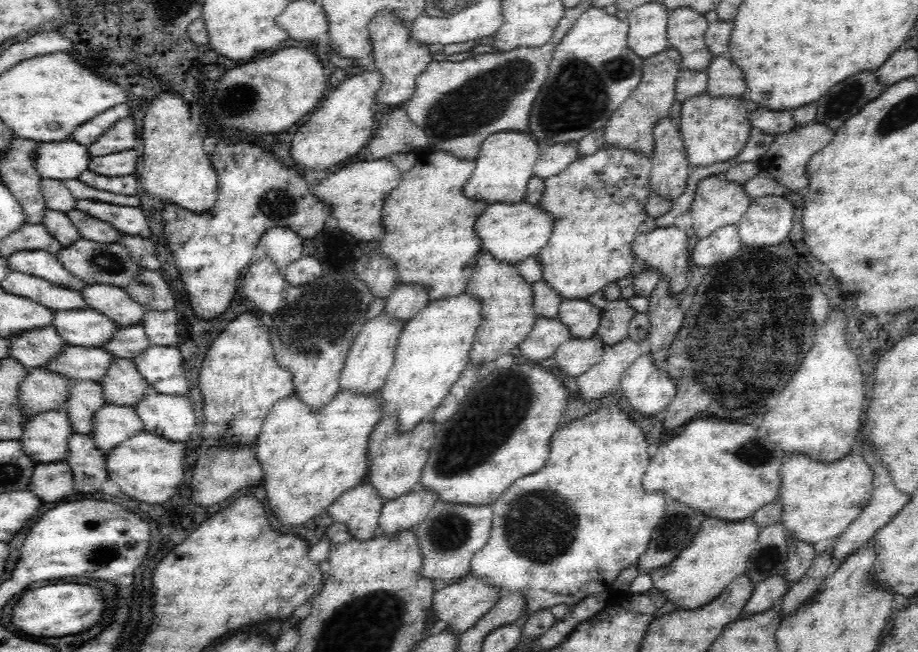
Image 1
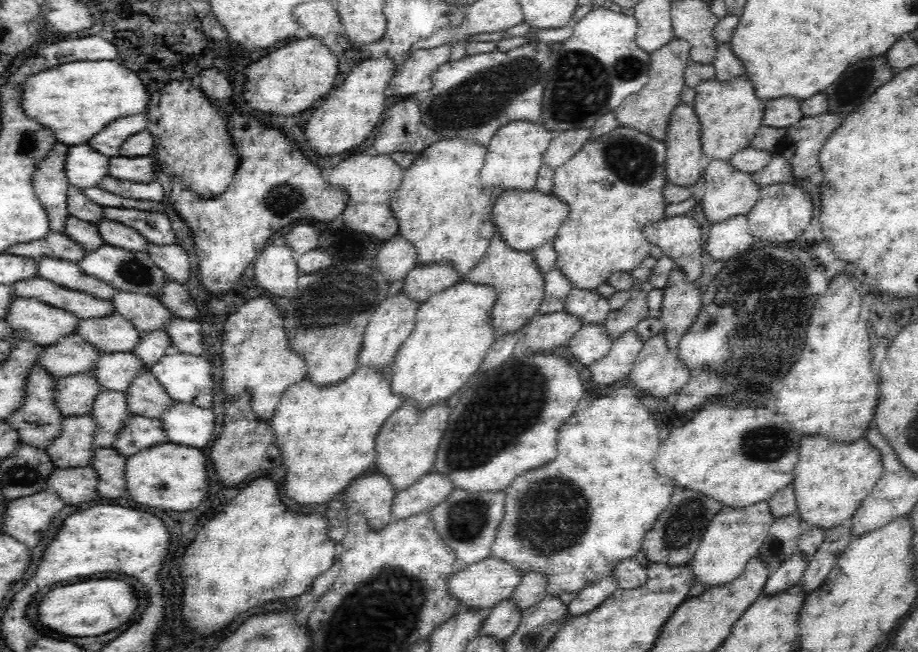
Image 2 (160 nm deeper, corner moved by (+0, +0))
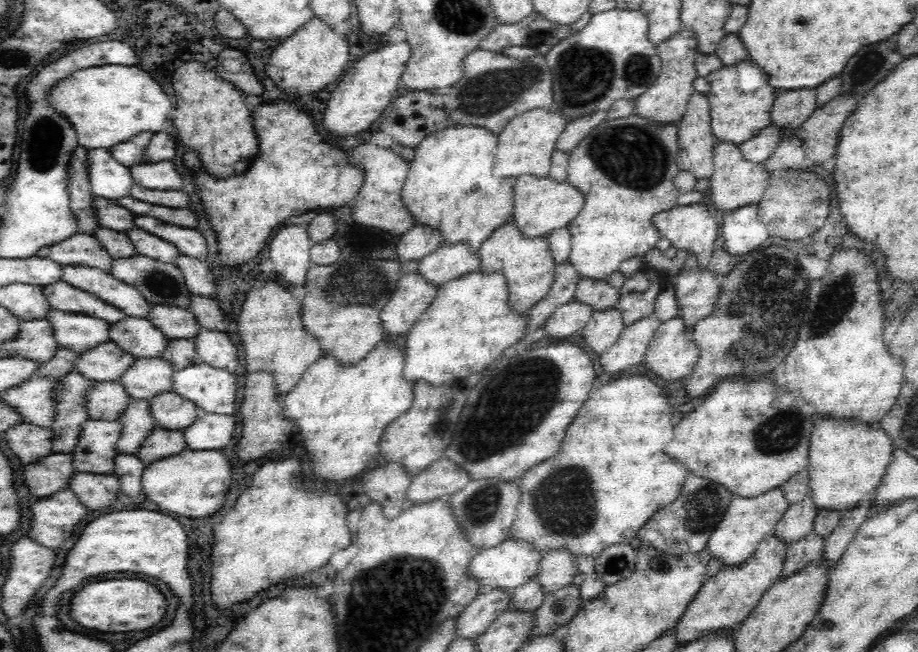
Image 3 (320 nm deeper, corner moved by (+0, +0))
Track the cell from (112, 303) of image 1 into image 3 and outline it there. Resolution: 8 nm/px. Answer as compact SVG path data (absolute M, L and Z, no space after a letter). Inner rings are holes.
M152 305L146 319L170 340L192 341L200 328L194 314L189 310L178 308L178 305Z

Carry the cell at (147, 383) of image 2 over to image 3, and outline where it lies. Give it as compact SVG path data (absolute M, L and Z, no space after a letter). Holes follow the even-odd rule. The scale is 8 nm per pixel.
M162 392L148 401L151 416L165 429L183 432L203 413L191 400L183 398L176 392Z

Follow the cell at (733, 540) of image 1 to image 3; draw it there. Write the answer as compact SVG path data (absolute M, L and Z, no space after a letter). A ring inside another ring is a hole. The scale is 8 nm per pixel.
M781 486L762 492L761 495L747 498L735 495L726 509L723 519L715 526L707 542L707 550L714 558L720 558L726 566L740 567L746 563L766 535L774 533L775 526L791 505L785 499Z

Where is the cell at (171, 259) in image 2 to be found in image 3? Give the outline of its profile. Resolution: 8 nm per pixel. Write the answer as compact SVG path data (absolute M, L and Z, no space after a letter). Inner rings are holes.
M182 255L177 260L177 267L181 274L184 275L186 279L186 284L191 290L192 295L200 295L216 300L217 298L217 286L214 282L214 268L209 267L209 262L201 261L196 258L190 258L190 256Z

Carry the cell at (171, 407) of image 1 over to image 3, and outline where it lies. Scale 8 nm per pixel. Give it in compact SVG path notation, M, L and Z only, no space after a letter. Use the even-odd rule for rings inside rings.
M202 413L198 416L196 420L190 426L183 430L183 438L185 438L185 443L188 449L196 450L211 450L211 451L221 451L226 448L232 440L236 440L236 435L234 432L238 432L238 425L236 424L239 419L237 416L232 415L215 415L210 413Z

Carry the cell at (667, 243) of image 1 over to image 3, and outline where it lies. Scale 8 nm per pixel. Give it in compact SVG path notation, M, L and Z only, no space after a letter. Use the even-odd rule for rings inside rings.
M703 202L676 205L655 215L652 220L659 234L668 238L674 247L697 256L699 266L710 262L721 226Z

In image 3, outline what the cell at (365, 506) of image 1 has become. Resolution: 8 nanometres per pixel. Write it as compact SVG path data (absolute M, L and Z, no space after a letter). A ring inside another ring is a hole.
M388 462L364 475L364 490L368 498L381 504L382 515L392 520L408 505L406 493L412 479L403 464Z

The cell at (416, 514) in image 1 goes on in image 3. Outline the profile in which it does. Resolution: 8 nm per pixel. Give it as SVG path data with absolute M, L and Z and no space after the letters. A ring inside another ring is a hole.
M443 457L413 476L407 488L406 502L422 504L454 494L471 481L461 466Z

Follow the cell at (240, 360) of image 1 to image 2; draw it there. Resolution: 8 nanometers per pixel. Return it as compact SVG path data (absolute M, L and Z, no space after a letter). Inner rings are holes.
M254 296L246 300L228 320L221 336L222 390L228 398L240 392L249 392L251 408L258 419L270 420L282 395L290 385L307 376L306 361L301 354L291 350L284 330L285 308L278 308L278 302L268 296Z

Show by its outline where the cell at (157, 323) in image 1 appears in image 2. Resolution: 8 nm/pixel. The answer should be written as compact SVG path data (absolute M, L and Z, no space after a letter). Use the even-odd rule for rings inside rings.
M174 317L165 328L170 337L171 344L182 353L190 353L192 356L209 357L204 336L201 333L201 324L195 320L186 320Z

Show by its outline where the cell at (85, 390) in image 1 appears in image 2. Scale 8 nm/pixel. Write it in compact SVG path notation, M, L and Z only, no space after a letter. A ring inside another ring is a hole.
M103 389L93 403L91 417L97 422L94 437L96 447L113 447L118 432L125 425L125 420L134 415L127 407L127 399L121 392Z

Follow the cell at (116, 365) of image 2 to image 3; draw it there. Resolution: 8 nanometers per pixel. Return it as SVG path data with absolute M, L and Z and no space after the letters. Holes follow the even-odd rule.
M163 358L134 360L119 377L118 383L136 399L153 399L162 392L174 393L173 380L176 368Z

